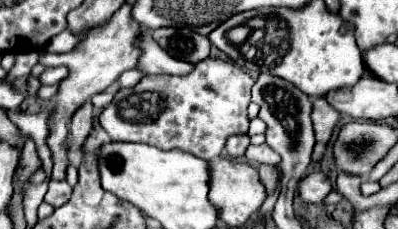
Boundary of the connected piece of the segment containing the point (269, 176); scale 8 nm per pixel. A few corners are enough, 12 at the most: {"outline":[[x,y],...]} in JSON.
{"outline":[[260,165],[260,181],[266,195],[272,195],[278,185],[278,169]]}

